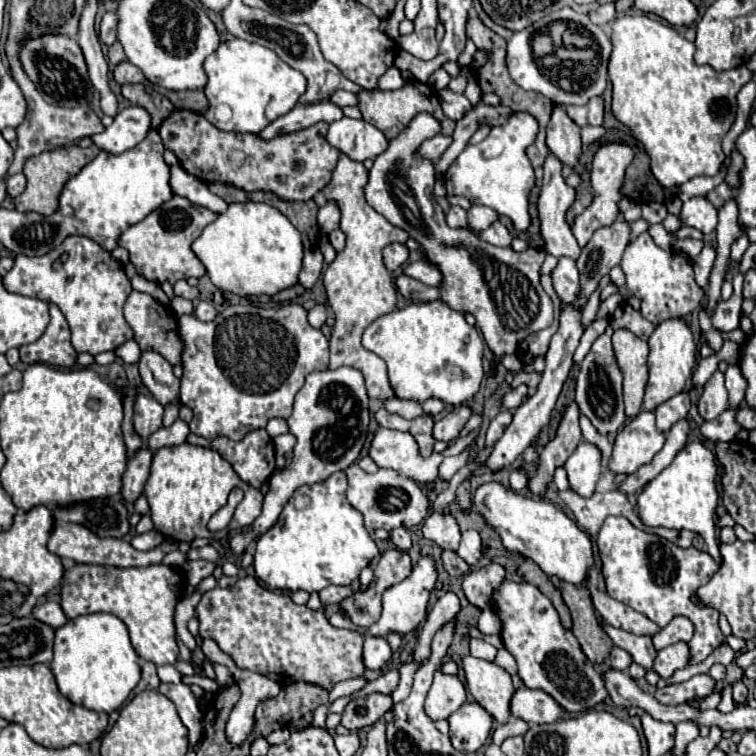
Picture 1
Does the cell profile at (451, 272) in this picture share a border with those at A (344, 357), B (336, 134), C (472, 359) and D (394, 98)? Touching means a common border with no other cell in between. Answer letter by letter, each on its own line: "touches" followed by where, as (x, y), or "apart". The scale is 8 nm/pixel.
A: touches (380, 213)
B: touches (382, 151)
C: touches (451, 307)
D: touches (417, 114)

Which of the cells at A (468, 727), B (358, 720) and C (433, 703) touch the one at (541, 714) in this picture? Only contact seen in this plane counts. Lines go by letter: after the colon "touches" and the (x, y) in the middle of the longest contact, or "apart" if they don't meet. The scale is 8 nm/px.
A: apart
B: apart
C: apart

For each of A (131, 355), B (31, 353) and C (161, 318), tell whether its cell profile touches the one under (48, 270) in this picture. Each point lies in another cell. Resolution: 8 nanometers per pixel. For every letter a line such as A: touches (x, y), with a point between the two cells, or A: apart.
A: touches (123, 343)
B: touches (68, 325)
C: touches (125, 318)

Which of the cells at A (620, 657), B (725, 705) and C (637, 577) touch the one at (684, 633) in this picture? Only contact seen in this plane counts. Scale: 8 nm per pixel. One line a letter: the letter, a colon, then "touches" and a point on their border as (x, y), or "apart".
A: apart
B: apart
C: touches (689, 619)

